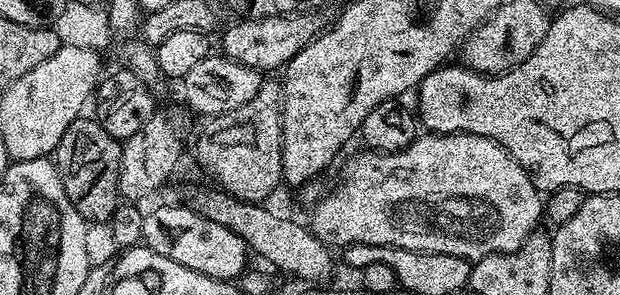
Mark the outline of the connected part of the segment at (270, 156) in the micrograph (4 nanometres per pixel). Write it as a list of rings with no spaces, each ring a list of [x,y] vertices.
[[[272,77],[265,78],[261,82],[258,93],[233,111],[227,111],[221,115],[213,115],[207,120],[208,123],[200,131],[200,140],[196,143],[196,159],[217,179],[219,186],[227,191],[229,195],[240,199],[244,203],[263,204],[264,199],[272,195],[276,186],[281,186],[284,170],[280,160],[280,142],[282,141],[282,104],[284,92],[281,84],[272,80]]]

